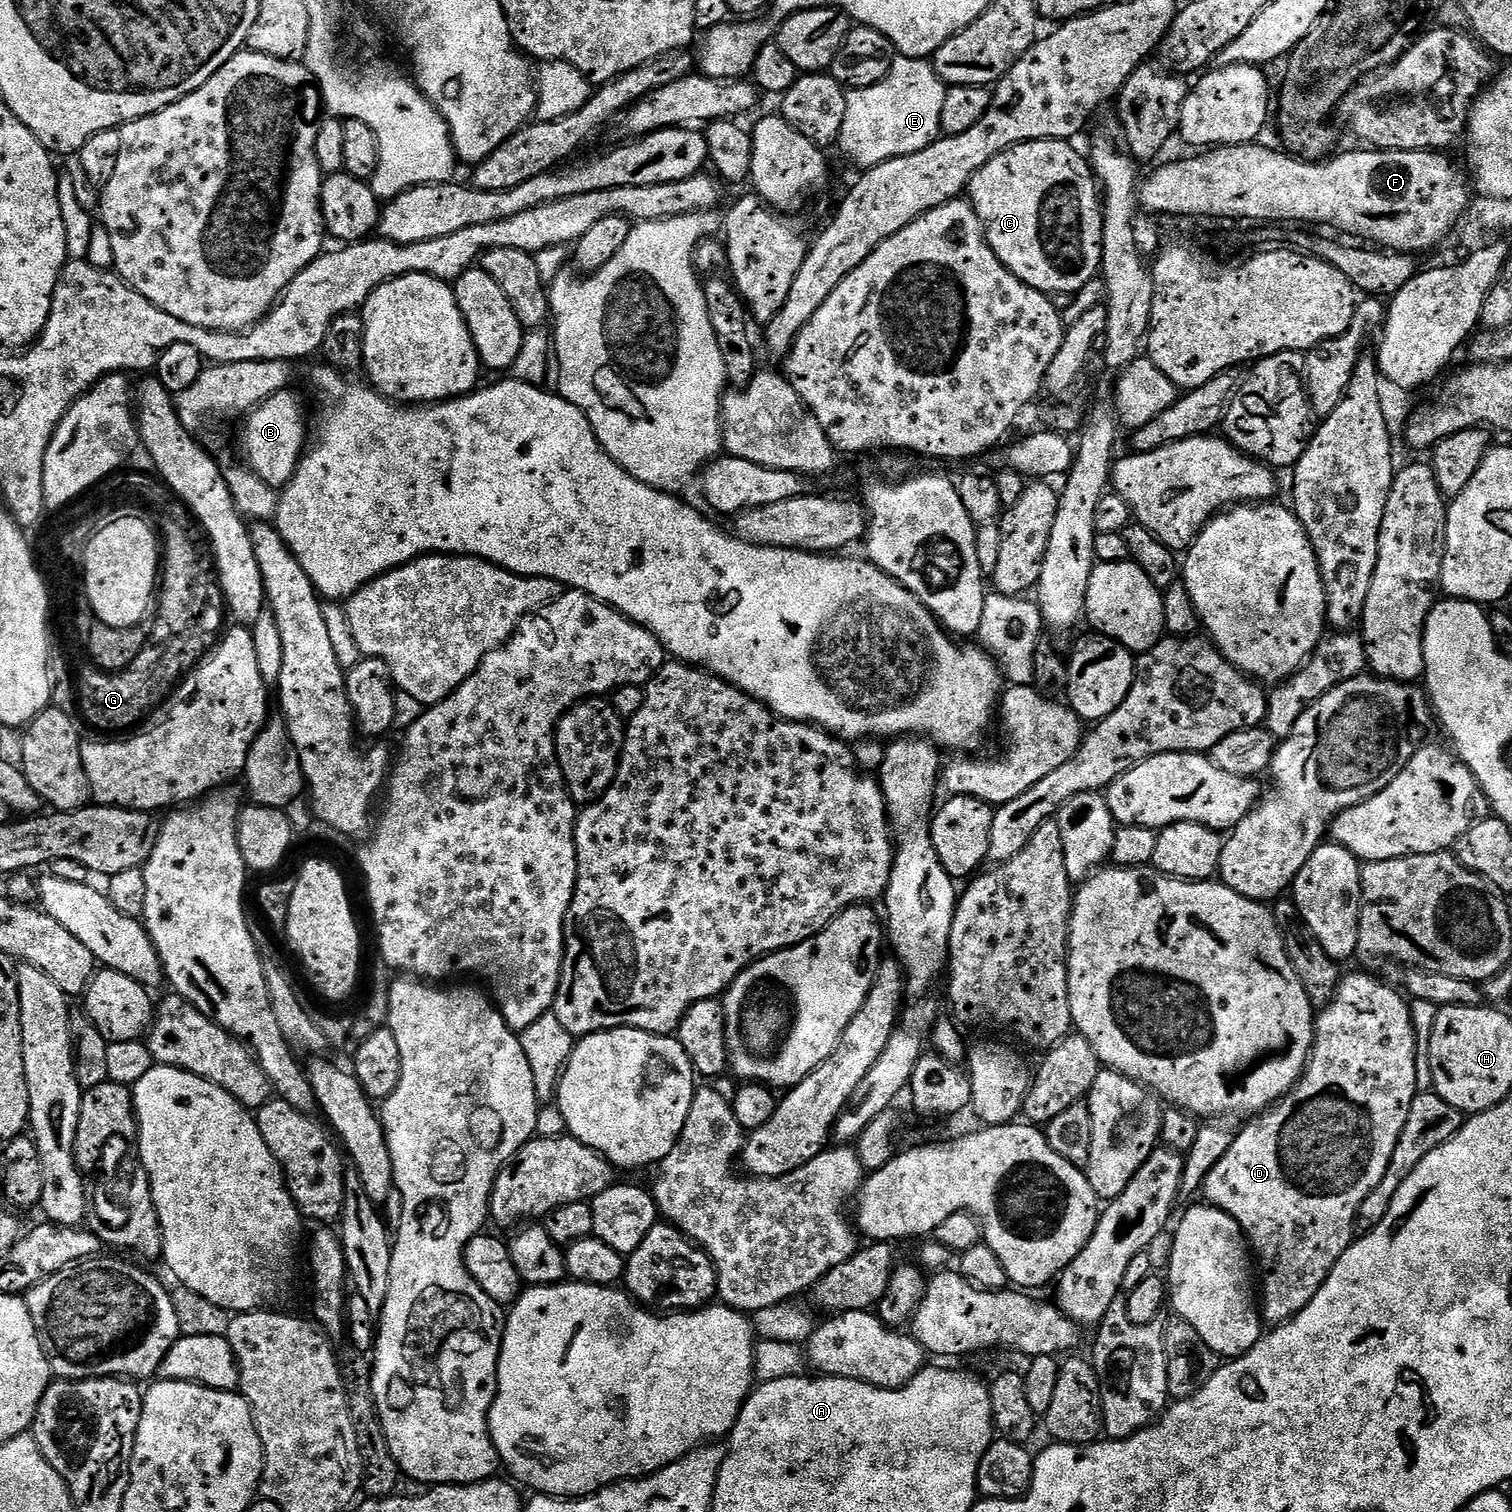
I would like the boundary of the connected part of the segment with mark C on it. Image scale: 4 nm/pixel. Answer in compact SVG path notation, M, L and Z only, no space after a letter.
M1027 140L1002 154L990 158L970 178L966 199L978 214L984 227L984 239L990 250L1026 286L1037 288L1053 297L1072 296L1080 292L1092 279L1097 279L1102 258L1102 230L1104 214L1102 196L1091 163L1072 149L1067 140Z

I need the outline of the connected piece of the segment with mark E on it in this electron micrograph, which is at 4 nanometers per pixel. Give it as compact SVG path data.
M897 55L890 66L890 74L882 78L882 82L874 82L874 86L854 88L846 98L846 119L842 122L842 130L838 148L844 151L844 156L852 164L857 164L860 170L867 170L886 162L890 158L898 158L906 154L914 154L918 150L926 150L942 133L942 101L946 99L948 88L935 67L927 59L915 60L909 56Z

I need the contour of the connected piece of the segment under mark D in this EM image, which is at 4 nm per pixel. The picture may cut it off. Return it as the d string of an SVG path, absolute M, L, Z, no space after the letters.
M1352 972L1343 977L1336 985L1336 992L1331 1000L1319 1009L1316 1016L1316 1033L1312 1042L1312 1052L1308 1055L1308 1066L1300 1076L1296 1085L1277 1100L1275 1104L1264 1109L1258 1116L1253 1116L1241 1132L1237 1131L1232 1138L1230 1150L1226 1150L1218 1166L1206 1174L1206 1182L1202 1189L1202 1196L1214 1208L1221 1208L1234 1222L1238 1222L1240 1229L1250 1245L1251 1255L1258 1265L1258 1284L1264 1287L1262 1296L1262 1316L1269 1325L1279 1326L1311 1302L1314 1294L1318 1294L1320 1287L1326 1282L1330 1270L1342 1258L1342 1254L1354 1239L1354 1229L1360 1214L1362 1202L1382 1182L1386 1170L1390 1166L1390 1158L1394 1154L1394 1146L1398 1146L1398 1138L1402 1134L1402 1126L1406 1126L1406 1118L1410 1118L1410 1106L1416 1097L1416 1083L1418 1082L1418 1066L1416 1065L1416 1035L1412 1025L1412 1009L1409 1001L1397 989L1389 986L1383 979L1375 980L1364 972Z

